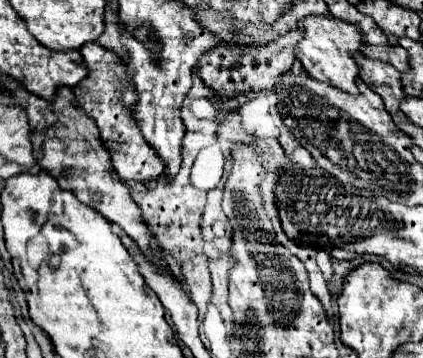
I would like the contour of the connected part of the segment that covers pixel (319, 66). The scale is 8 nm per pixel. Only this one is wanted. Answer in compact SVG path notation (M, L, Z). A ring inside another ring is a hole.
M307 16L299 22L299 26L305 30L305 38L297 44L295 54L297 60L301 60L301 64L305 66L305 70L319 82L331 84L347 94L359 96L359 66L355 64L355 56L361 54L363 32L333 16Z

